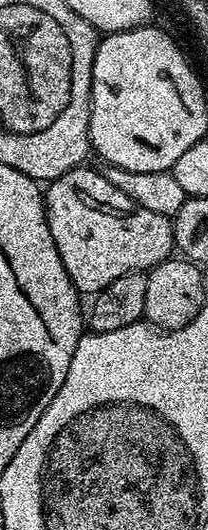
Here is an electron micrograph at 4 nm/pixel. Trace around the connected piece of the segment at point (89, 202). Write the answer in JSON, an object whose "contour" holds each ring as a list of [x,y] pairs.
{"contour":[[[78,167],[59,175],[48,182],[44,190],[45,218],[51,227],[51,239],[55,239],[55,247],[59,251],[59,259],[63,259],[63,267],[77,289],[78,294],[96,295],[101,293],[119,275],[139,273],[154,269],[160,261],[170,260],[174,252],[173,227],[170,218],[155,215],[155,211],[147,211],[140,207],[129,207],[124,213],[121,208],[130,204],[127,195],[111,183],[104,172]]]}

